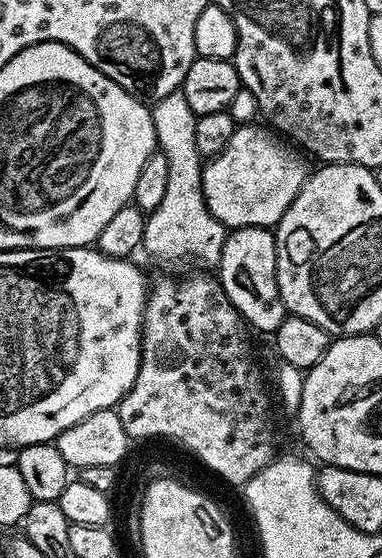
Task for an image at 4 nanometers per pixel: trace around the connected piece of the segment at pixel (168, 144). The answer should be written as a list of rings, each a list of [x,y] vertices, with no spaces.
[[[178,89],[167,97],[156,100],[151,107],[157,147],[167,157],[167,193],[163,193],[163,201],[159,201],[156,209],[148,212],[143,233],[143,251],[153,259],[166,263],[169,267],[189,267],[185,269],[216,268],[221,262],[223,245],[227,228],[219,222],[205,204],[205,194],[201,188],[201,172],[203,170],[203,156],[195,145],[195,129],[197,116],[193,114],[191,105],[187,105],[187,97]]]

